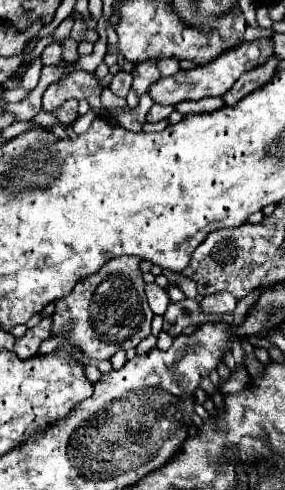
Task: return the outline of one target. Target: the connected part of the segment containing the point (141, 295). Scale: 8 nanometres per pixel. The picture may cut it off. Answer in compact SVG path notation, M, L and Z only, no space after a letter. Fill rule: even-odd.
M120 256L106 262L94 276L82 278L74 290L56 300L52 334L64 334L68 344L82 348L94 360L112 358L120 348L128 350L140 344L150 334L152 312L146 304L146 282L142 280L140 258ZM108 310L110 316L108 316Z

